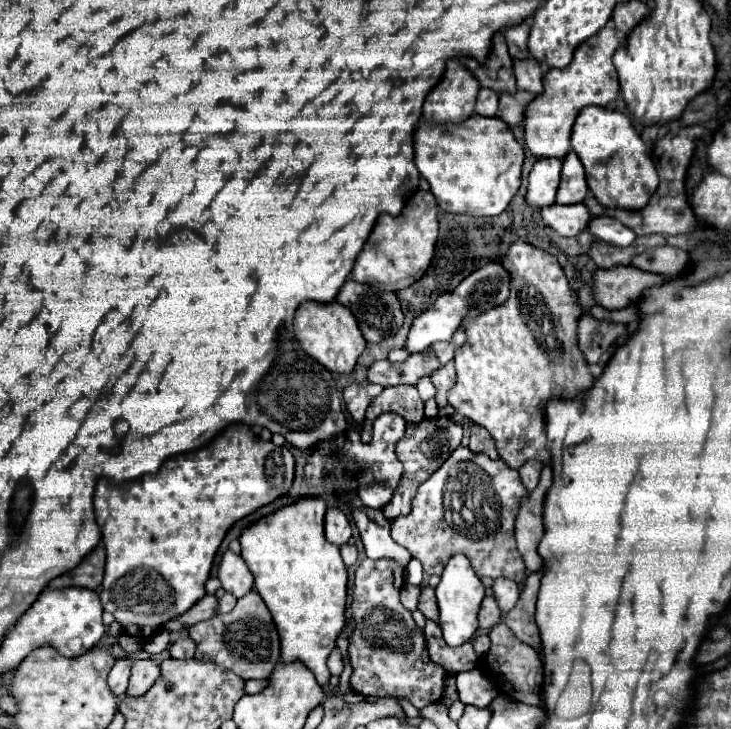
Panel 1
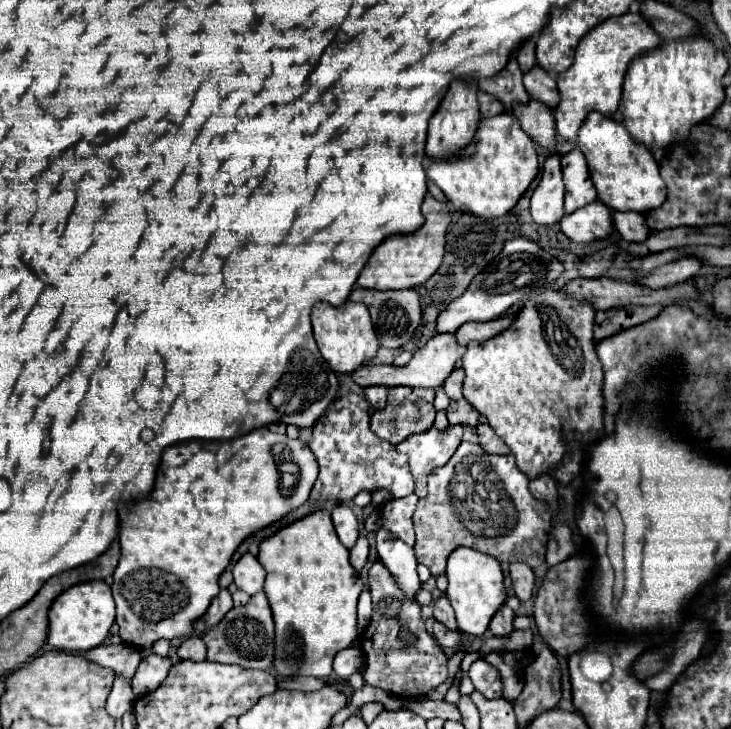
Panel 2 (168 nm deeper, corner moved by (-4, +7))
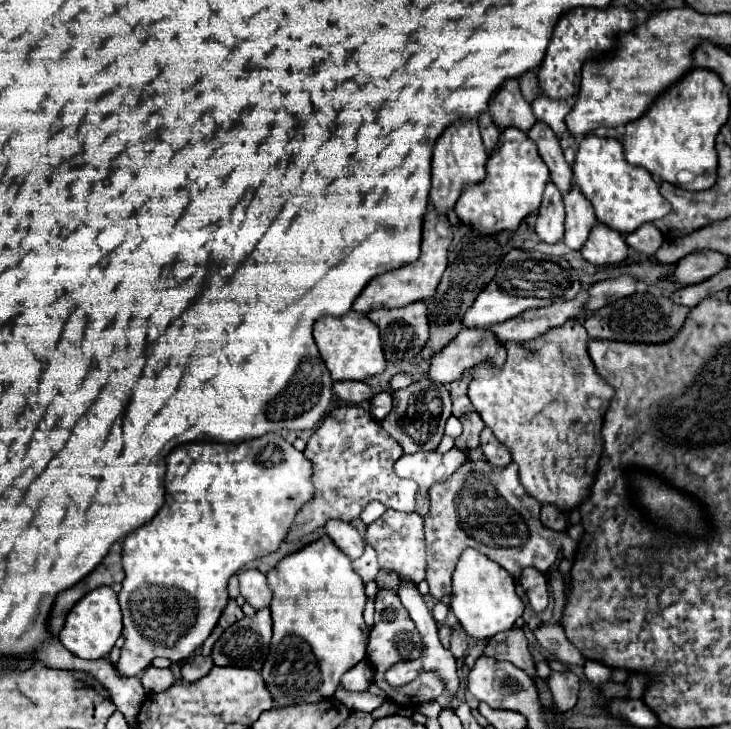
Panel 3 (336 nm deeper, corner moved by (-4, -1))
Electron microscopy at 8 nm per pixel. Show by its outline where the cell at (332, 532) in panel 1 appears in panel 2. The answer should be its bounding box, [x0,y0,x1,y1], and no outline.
[332,504,360,548]

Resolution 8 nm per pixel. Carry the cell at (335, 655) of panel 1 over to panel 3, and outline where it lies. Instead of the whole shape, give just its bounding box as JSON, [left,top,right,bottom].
[342,660,374,690]

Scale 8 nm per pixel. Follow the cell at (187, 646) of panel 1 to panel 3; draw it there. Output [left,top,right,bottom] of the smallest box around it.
[182,656,214,682]

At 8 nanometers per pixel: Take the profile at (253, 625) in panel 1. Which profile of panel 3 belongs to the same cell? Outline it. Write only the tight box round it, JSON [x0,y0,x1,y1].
[212,608,270,672]

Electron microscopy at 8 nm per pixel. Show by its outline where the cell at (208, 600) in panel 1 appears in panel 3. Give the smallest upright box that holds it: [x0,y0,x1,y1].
[218,600,244,628]

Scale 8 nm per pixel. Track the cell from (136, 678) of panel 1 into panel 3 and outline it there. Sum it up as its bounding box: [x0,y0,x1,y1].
[142,666,176,694]

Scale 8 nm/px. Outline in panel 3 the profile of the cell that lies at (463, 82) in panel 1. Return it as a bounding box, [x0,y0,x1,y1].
[430,120,488,214]

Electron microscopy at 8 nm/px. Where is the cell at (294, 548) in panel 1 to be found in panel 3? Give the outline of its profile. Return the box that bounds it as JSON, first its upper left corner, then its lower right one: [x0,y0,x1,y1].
[262,536,368,706]

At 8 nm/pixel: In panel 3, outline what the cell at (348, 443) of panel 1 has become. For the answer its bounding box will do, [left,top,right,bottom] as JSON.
[288,406,416,540]

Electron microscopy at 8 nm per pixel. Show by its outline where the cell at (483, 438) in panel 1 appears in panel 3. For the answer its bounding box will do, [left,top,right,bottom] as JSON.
[480,428,512,466]

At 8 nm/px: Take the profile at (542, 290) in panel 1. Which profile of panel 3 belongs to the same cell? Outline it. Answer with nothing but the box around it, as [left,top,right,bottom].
[468,320,614,510]

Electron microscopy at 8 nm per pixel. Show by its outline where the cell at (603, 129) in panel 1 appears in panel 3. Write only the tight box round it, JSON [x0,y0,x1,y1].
[572,134,670,234]

